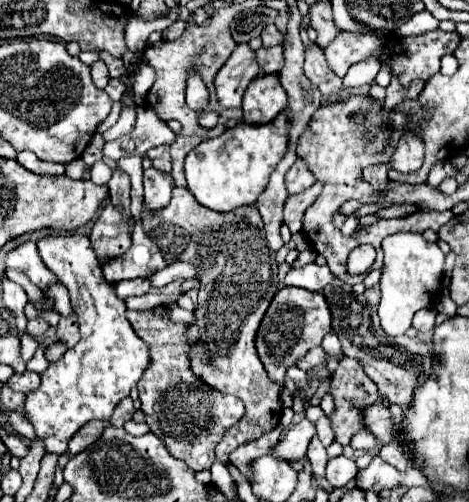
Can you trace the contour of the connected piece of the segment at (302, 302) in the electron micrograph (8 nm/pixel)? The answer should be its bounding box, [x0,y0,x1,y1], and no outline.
[257,287,331,383]

